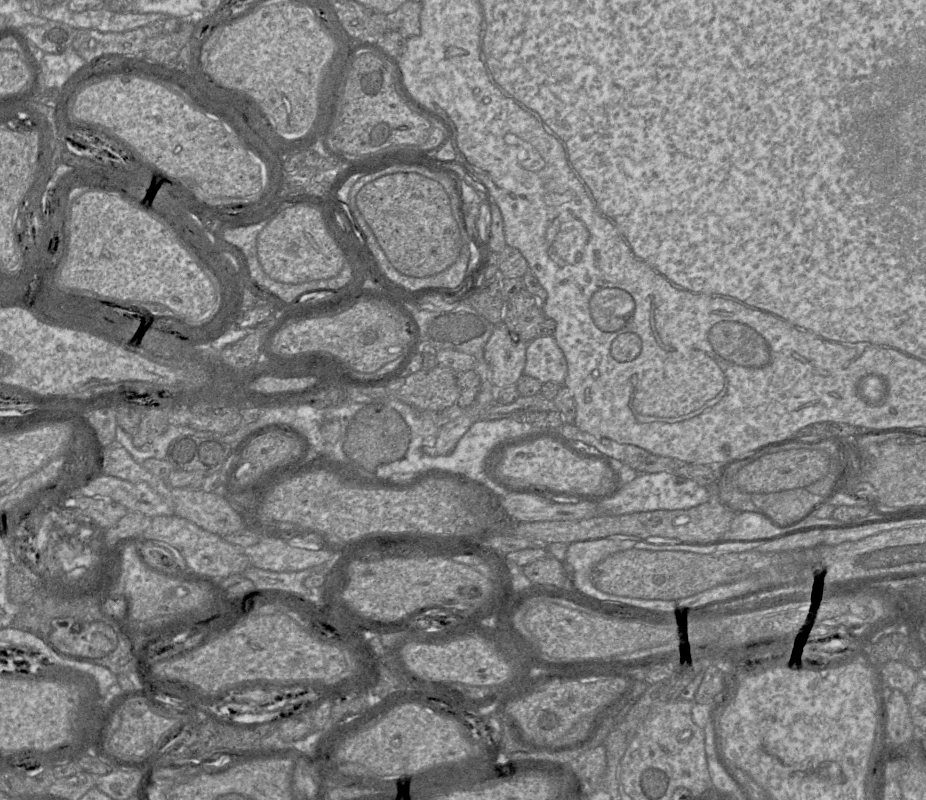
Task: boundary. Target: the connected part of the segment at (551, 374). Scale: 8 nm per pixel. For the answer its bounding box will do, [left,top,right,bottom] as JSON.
[524,337,567,384]

